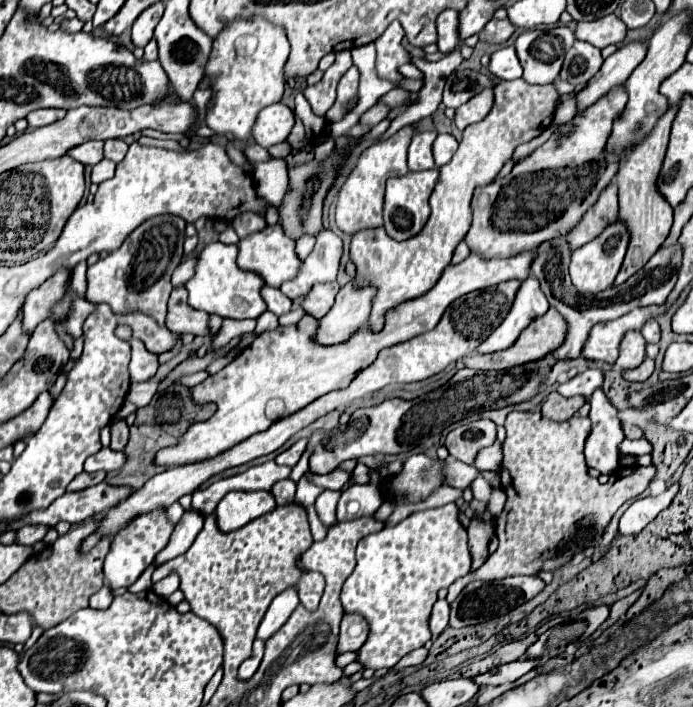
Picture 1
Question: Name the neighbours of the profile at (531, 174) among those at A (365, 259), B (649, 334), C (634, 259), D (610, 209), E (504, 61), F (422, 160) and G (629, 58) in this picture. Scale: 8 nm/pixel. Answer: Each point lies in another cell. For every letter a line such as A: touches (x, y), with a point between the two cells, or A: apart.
A: touches (470, 206)
B: apart
C: touches (616, 172)
D: touches (589, 207)
E: apart
F: apart
G: touches (598, 100)

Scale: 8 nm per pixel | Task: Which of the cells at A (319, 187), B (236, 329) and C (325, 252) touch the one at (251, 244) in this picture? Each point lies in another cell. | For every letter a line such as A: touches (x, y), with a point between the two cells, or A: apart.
A: touches (286, 232)
B: apart
C: touches (294, 276)

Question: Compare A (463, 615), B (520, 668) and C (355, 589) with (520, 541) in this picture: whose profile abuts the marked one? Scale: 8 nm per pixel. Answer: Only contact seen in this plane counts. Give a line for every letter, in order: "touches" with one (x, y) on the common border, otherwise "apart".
A: touches (492, 580)
B: apart
C: touches (458, 578)

